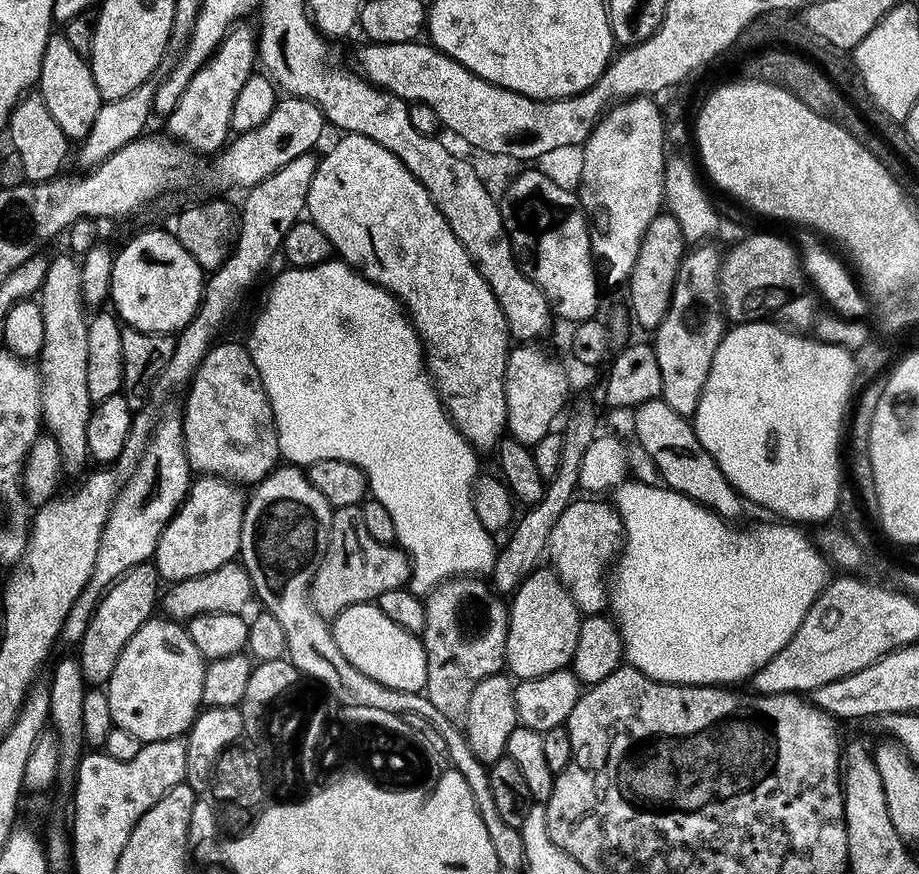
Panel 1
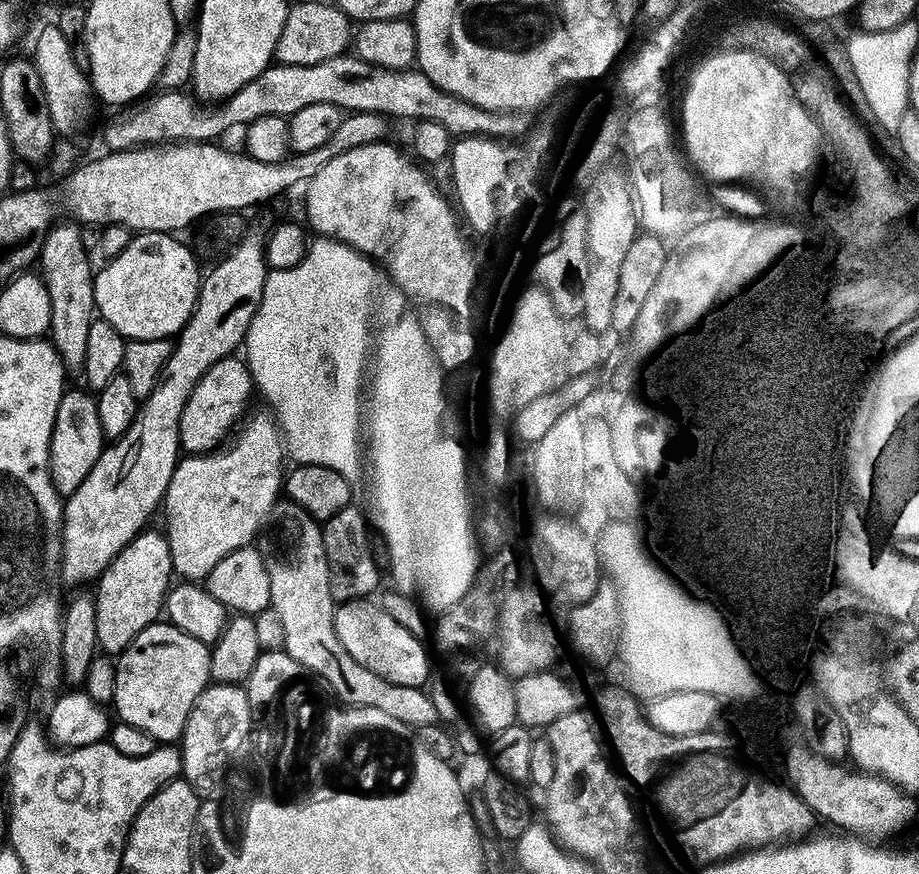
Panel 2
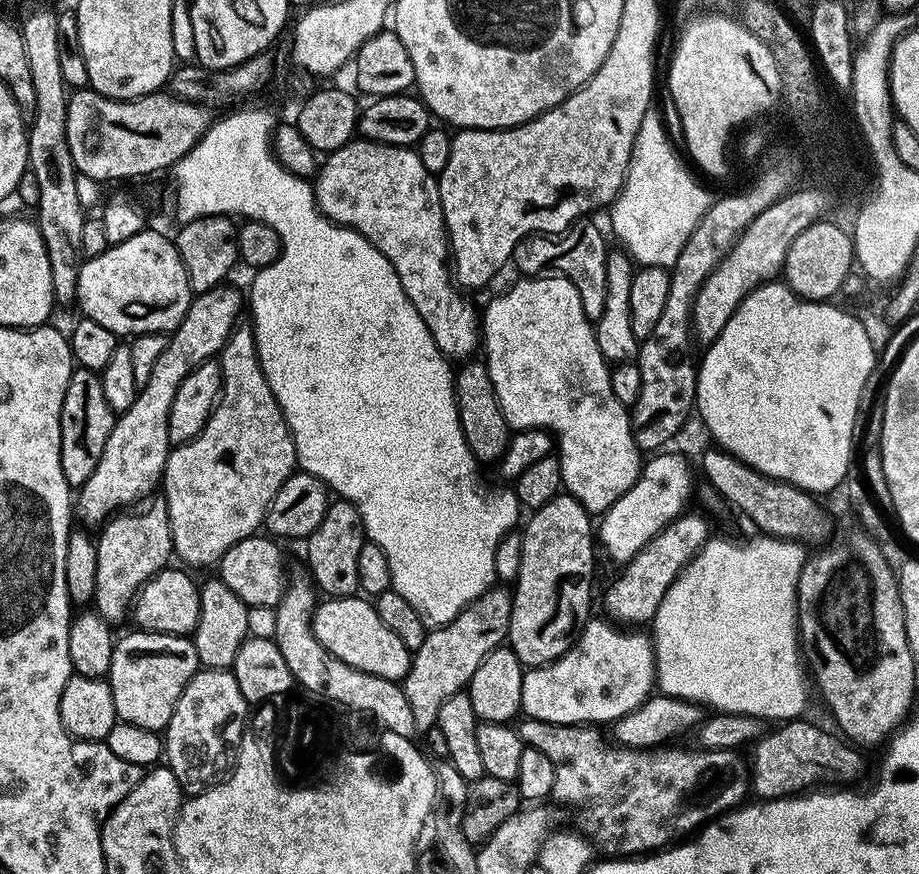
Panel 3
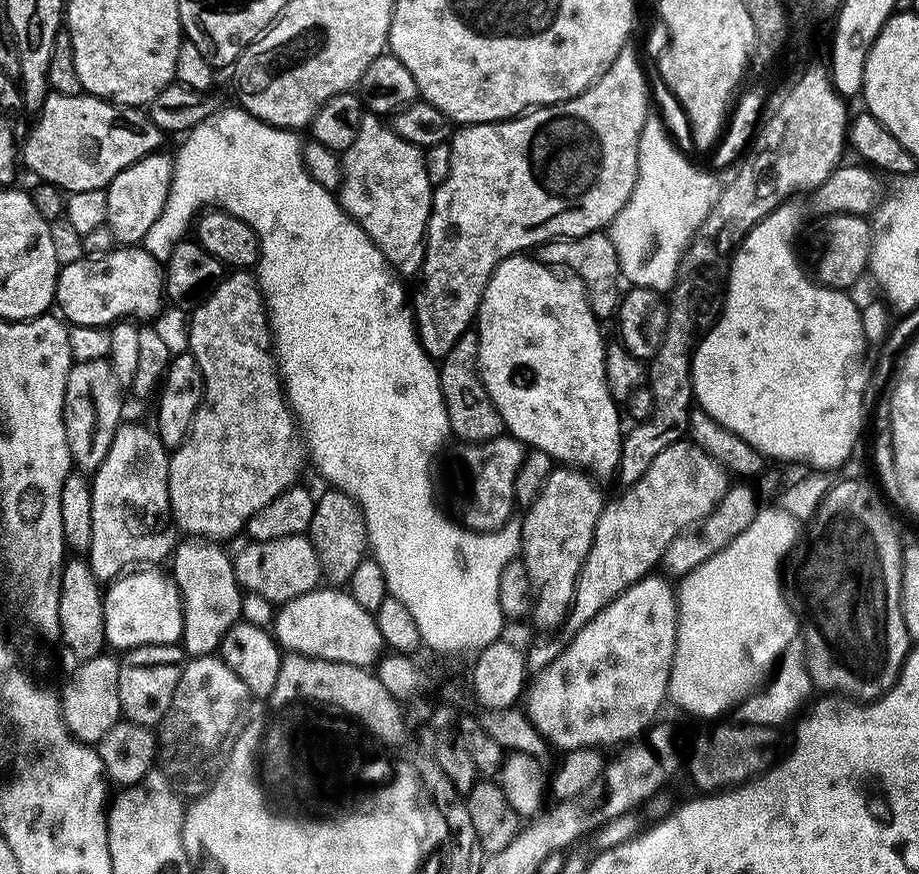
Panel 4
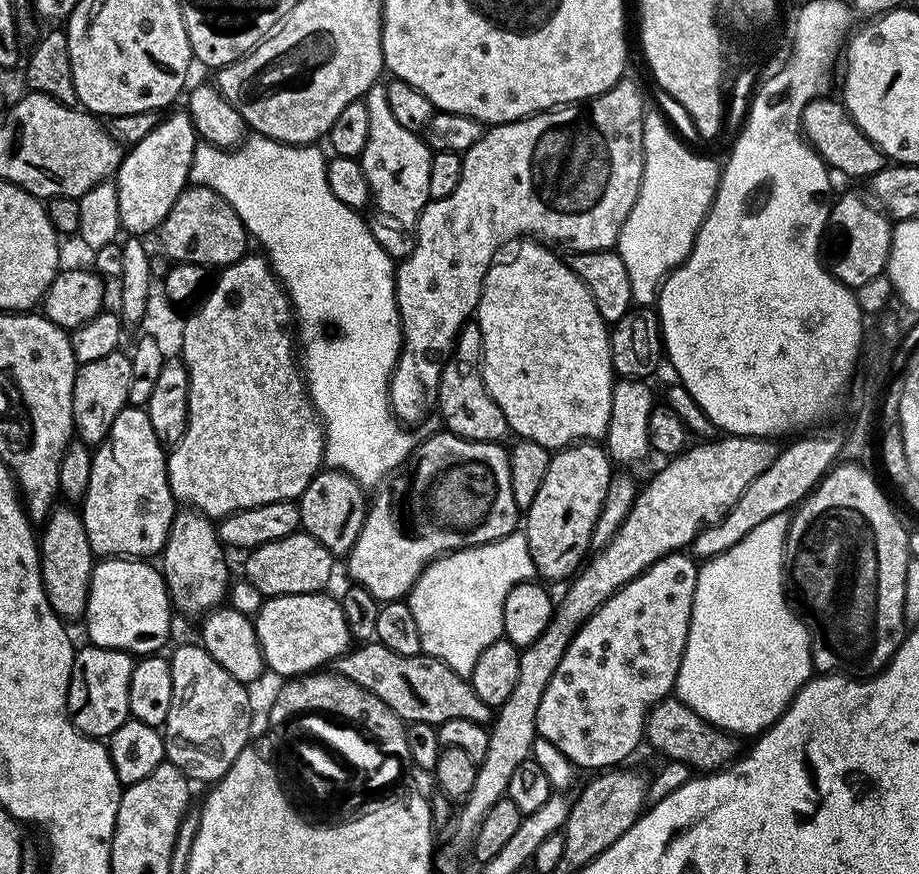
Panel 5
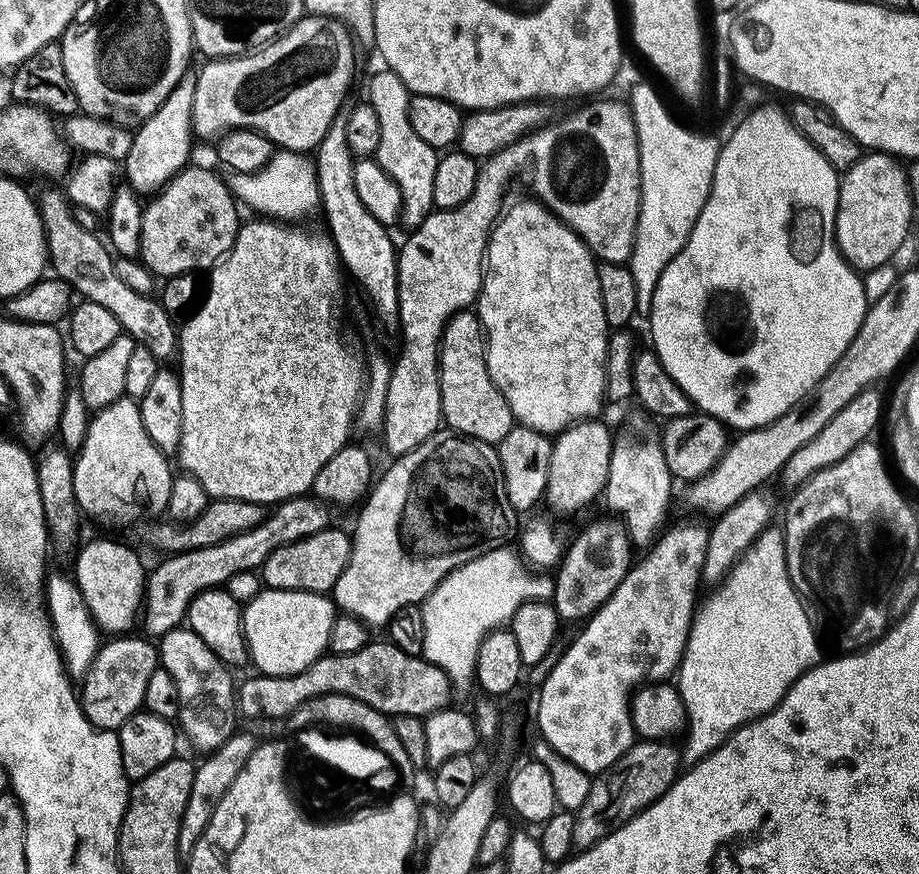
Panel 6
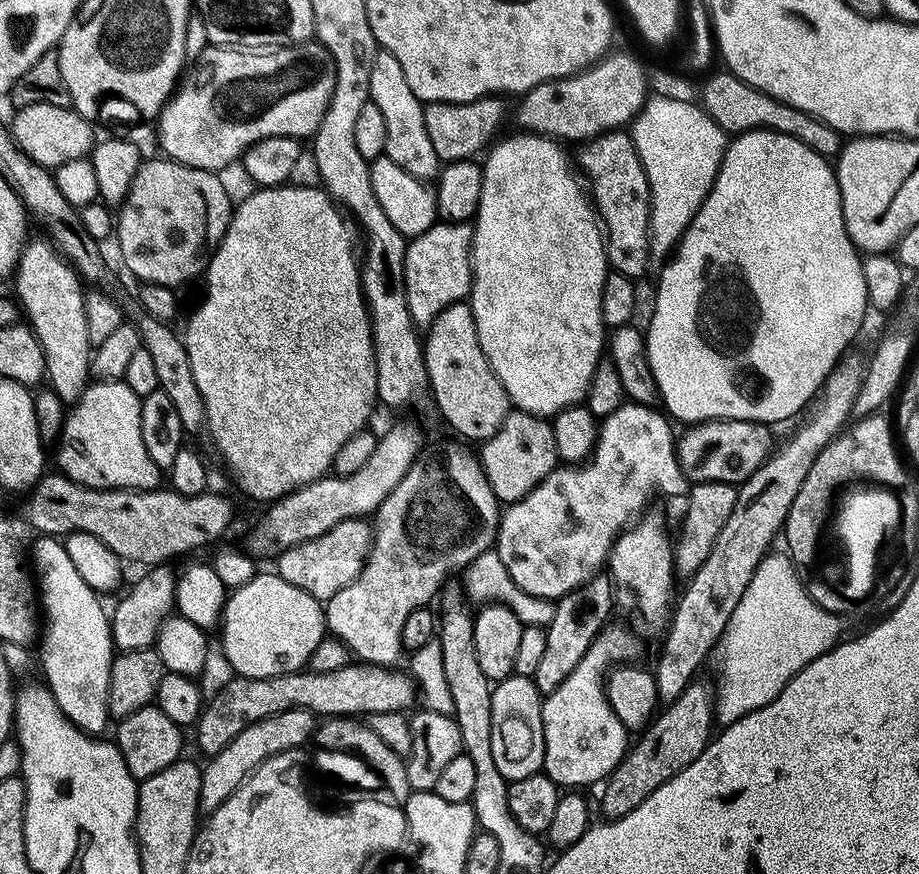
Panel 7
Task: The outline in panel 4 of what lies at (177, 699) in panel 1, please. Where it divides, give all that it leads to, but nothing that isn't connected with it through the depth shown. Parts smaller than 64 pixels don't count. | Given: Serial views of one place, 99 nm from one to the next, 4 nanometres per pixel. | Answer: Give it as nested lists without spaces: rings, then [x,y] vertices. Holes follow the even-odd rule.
[[[175,644],[127,649],[118,670],[118,698],[123,719],[133,720],[135,724],[159,725],[170,708],[185,663],[183,647]]]

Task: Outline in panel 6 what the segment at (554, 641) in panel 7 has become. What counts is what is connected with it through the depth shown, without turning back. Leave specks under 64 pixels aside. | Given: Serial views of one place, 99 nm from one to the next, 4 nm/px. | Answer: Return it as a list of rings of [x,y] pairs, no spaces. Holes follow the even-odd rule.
[[[615,515],[600,516],[592,521],[567,547],[558,567],[554,572],[556,585],[550,603],[556,607],[561,621],[579,625],[589,620],[622,586],[628,569],[634,563],[634,545],[628,537],[624,521]]]

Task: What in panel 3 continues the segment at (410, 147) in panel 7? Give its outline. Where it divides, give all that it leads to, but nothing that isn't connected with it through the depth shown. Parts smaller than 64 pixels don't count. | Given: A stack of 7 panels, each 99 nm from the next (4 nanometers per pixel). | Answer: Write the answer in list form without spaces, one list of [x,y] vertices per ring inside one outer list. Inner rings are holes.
[[[353,138],[337,152],[327,153],[325,160],[328,161],[319,165],[314,180],[316,204],[321,214],[335,224],[341,224],[343,228],[352,228],[365,236],[388,259],[390,266],[394,266],[398,282],[407,285],[410,279],[424,280],[428,276],[428,292],[424,288],[408,286],[406,298],[410,298],[410,302],[414,302],[414,310],[422,314],[422,322],[426,322],[426,330],[430,330],[442,355],[452,362],[467,361],[481,343],[482,320],[478,308],[476,312],[475,306],[464,297],[467,295],[458,287],[450,267],[448,231],[444,225],[437,177],[426,170],[417,151],[412,148],[395,148],[363,138]]]

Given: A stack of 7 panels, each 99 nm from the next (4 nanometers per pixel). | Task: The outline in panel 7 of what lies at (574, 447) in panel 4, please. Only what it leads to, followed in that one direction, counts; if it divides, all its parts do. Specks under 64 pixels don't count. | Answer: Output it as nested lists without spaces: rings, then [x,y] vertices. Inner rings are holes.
[[[521,131],[516,135],[520,136],[510,136],[500,145],[497,143],[487,153],[487,156],[489,155],[488,161],[483,161],[482,164],[481,198],[474,215],[472,234],[470,303],[478,330],[478,342],[482,346],[482,354],[486,354],[486,362],[490,362],[498,382],[502,382],[509,401],[521,412],[551,418],[562,409],[579,404],[587,397],[588,387],[594,378],[594,370],[605,351],[606,325],[602,318],[602,286],[608,277],[610,265],[606,251],[605,233],[602,231],[601,225],[597,223],[596,209],[585,185],[579,179],[576,181],[572,177],[572,168],[568,165],[568,152],[564,149],[567,147],[561,141],[552,139],[551,136],[536,136],[534,133],[526,131]]]

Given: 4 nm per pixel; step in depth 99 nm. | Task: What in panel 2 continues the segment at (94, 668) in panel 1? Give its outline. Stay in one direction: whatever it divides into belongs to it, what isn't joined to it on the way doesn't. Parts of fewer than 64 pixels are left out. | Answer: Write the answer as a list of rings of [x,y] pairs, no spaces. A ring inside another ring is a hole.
[[[160,530],[139,532],[95,581],[94,627],[97,631],[97,649],[109,657],[119,657],[126,646],[130,646],[130,642],[134,642],[134,638],[146,630],[146,626],[157,623],[161,619],[164,598],[173,580],[167,535]]]

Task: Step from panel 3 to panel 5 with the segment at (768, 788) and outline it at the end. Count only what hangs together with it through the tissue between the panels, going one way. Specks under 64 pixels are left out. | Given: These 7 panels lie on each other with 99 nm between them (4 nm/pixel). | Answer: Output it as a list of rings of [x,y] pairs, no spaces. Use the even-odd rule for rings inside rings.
[[[678,698],[659,700],[652,707],[645,724],[645,739],[662,755],[668,756],[664,758],[669,761],[687,764],[689,769],[699,770],[704,774],[729,767],[742,752],[741,741],[733,733],[715,728]]]

